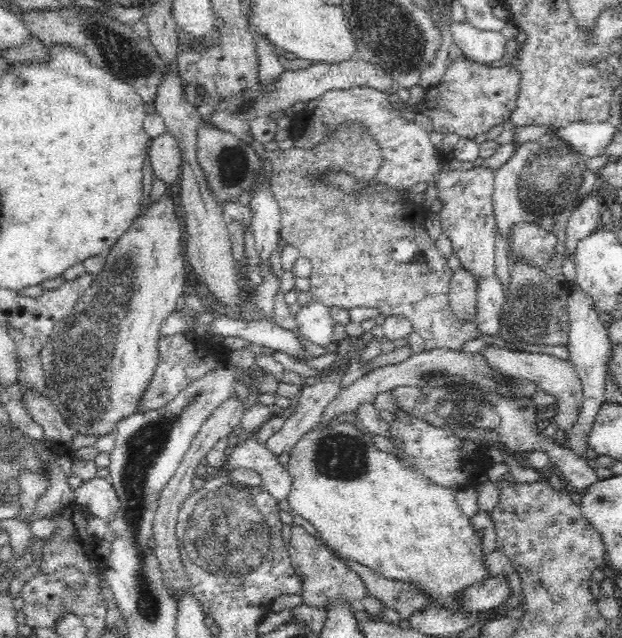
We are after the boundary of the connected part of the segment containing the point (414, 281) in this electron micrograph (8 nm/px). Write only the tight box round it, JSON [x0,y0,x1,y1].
[267,123,482,351]

